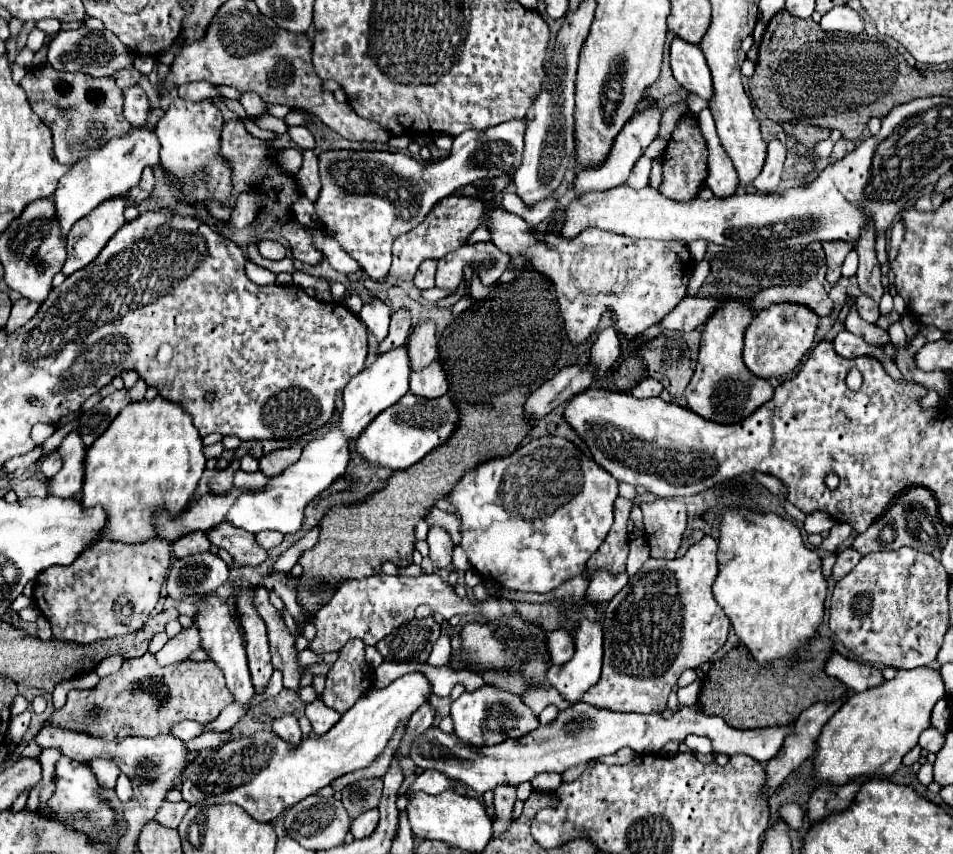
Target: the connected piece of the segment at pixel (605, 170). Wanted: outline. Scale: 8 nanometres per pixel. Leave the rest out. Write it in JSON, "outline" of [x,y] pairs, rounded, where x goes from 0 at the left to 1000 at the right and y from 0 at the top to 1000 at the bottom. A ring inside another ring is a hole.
{"outline":[[[688,118],[682,121],[678,128],[674,128],[672,135],[663,137],[663,139],[655,146],[655,151],[648,156],[648,163],[644,165],[644,172],[642,172],[638,186],[636,186],[630,196],[625,196],[625,198],[611,198],[611,200],[604,205],[604,210],[602,210],[604,228],[611,228],[611,226],[615,226],[615,224],[619,224],[619,221],[621,221],[621,224],[638,224],[638,221],[642,221],[642,219],[648,219],[648,217],[657,214],[659,207],[661,207],[661,200],[663,200],[663,196],[665,196],[665,191],[667,191],[667,186],[669,186],[669,184],[678,177],[678,172],[688,163],[688,158],[690,158],[690,153],[693,153],[693,139],[695,139],[695,130],[693,130],[693,125],[690,125]]]}

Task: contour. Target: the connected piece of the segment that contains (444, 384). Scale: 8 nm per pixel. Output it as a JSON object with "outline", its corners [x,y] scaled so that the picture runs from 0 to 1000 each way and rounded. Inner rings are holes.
{"outline":[[[453,423],[443,434],[430,434],[430,458],[441,465],[455,467],[470,458],[470,444],[462,423]]]}

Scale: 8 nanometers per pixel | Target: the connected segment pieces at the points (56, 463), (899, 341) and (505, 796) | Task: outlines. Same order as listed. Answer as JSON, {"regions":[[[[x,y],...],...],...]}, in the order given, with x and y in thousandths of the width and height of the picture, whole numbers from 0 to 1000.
{"regions":[[[[57,528],[57,530],[52,530],[50,535],[46,535],[44,537],[44,542],[42,542],[42,552],[52,561],[52,559],[57,559],[61,552],[65,549],[65,537],[63,537],[63,533]]],[[[945,376],[937,378],[931,386],[935,402],[942,409],[948,409],[951,404],[951,392]]],[[[523,919],[518,924],[518,947],[520,947],[520,961],[518,961],[518,980],[523,980],[531,966],[535,966],[535,952],[541,938],[541,922],[539,919]]]]}

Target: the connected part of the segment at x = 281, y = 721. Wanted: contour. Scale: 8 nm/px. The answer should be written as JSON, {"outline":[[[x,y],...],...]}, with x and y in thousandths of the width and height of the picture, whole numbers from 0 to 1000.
{"outline":[[[302,835],[302,837],[296,837],[296,840],[292,840],[292,842],[288,842],[288,844],[285,844],[285,854],[288,854],[292,861],[296,861],[296,865],[302,865],[304,872],[313,870],[315,863],[317,863],[313,842],[311,842],[308,837],[304,837],[304,835]]]}

